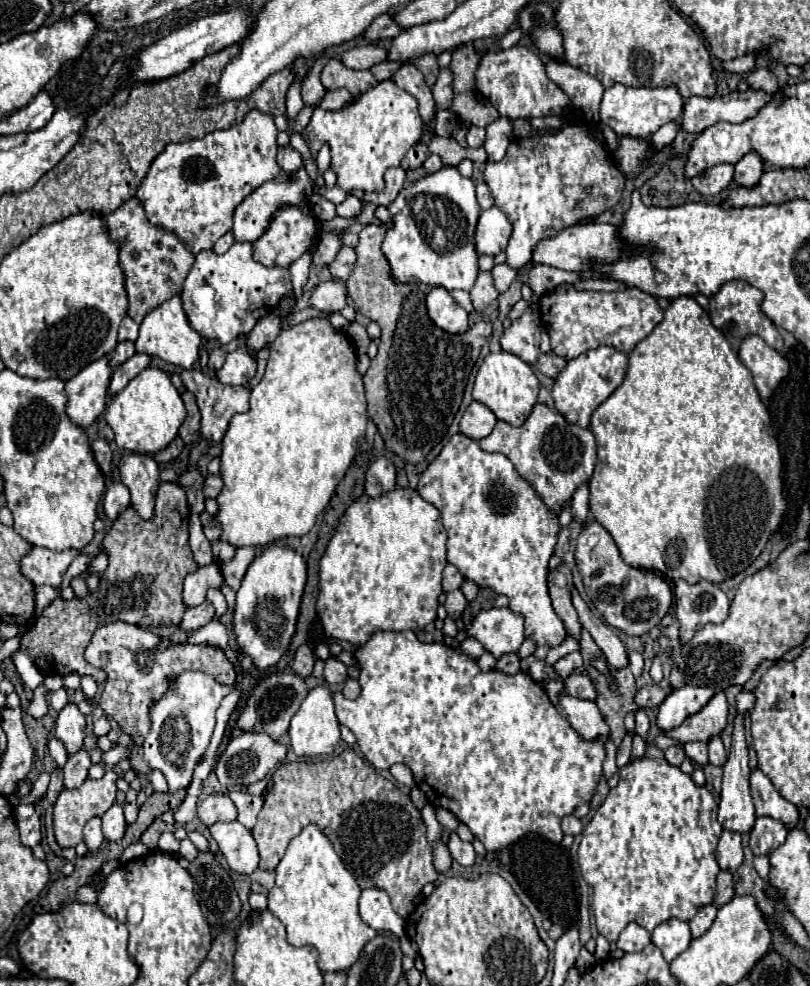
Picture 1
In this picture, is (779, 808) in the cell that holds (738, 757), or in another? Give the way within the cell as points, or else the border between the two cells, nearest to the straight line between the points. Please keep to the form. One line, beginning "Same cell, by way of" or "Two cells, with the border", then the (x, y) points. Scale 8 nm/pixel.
Two cells, with the border (751, 770), (749, 787), (757, 817)

